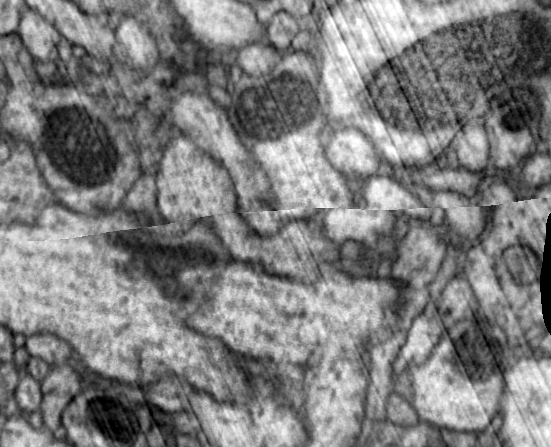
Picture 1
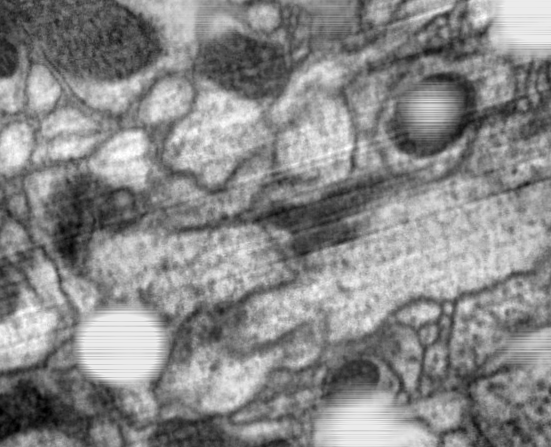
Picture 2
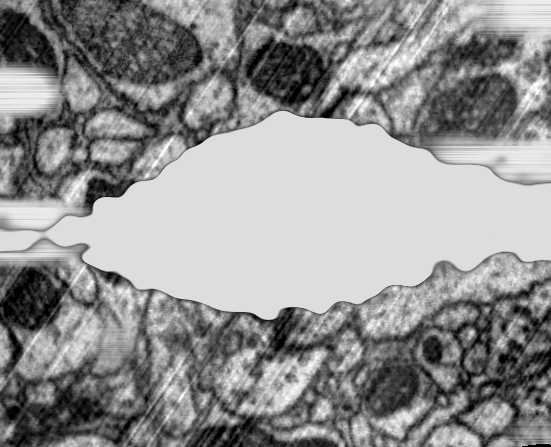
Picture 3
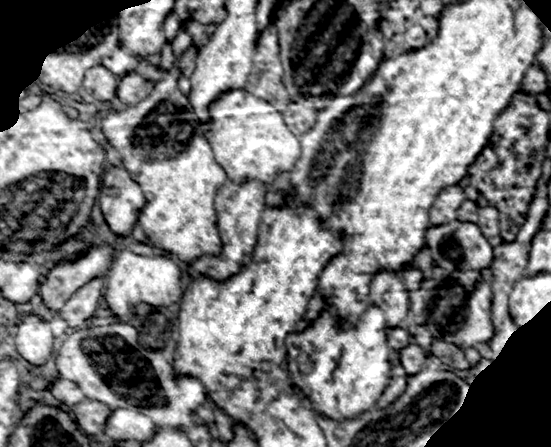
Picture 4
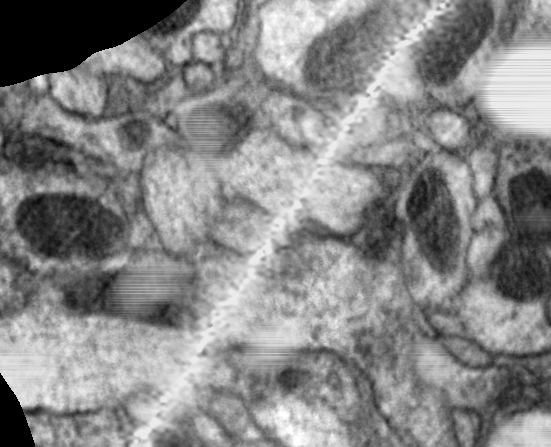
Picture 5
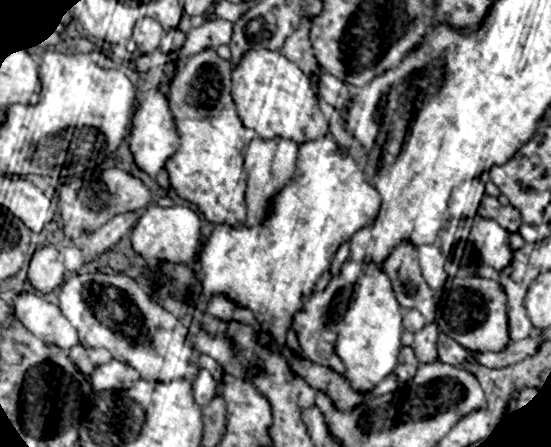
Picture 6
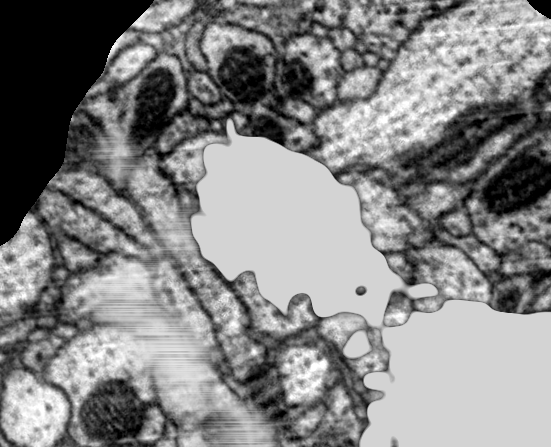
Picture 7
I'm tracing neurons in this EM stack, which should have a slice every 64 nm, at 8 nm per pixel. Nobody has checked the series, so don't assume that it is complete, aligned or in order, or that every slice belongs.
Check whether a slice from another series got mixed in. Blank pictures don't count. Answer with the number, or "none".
none

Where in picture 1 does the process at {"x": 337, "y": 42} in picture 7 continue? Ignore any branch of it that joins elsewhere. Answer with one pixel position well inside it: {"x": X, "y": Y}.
{"x": 28, "y": 394}

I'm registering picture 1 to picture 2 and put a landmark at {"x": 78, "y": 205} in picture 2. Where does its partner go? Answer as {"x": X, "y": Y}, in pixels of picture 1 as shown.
{"x": 393, "y": 258}

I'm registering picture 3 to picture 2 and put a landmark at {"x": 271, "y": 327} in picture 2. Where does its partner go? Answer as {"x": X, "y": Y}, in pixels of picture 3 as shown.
{"x": 309, "y": 333}

